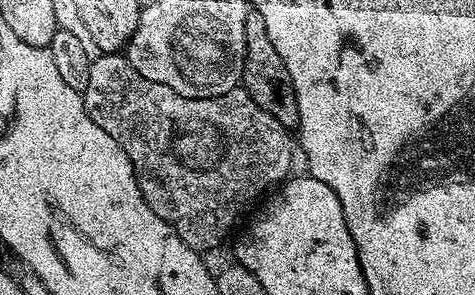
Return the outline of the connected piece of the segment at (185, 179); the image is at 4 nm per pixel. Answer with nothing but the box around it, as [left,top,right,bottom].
[84,54,294,254]

